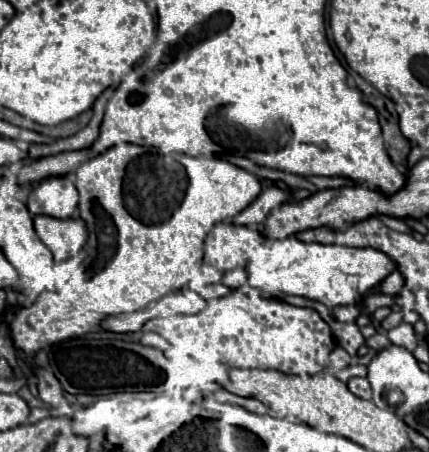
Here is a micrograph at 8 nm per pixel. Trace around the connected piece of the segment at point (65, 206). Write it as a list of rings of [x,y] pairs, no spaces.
[[[48,177],[28,197],[28,211],[32,215],[70,219],[76,215],[76,207],[78,191],[68,177]]]

